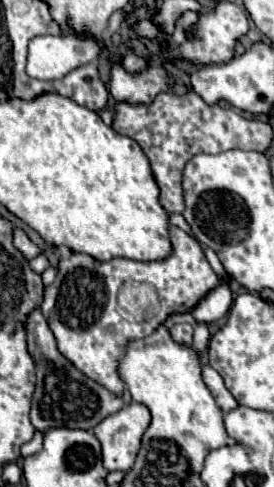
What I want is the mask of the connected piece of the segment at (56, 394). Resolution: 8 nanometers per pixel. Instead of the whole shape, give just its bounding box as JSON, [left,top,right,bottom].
[25,308,125,432]

